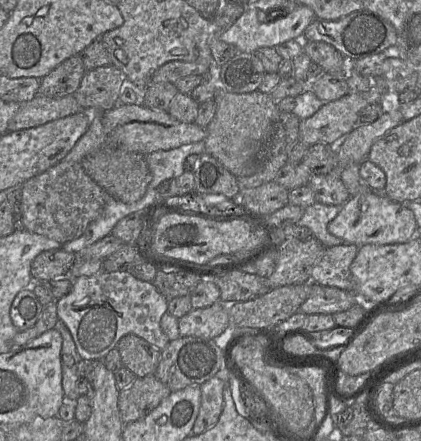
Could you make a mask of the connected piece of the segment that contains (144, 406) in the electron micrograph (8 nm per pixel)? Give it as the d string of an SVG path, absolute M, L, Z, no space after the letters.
M155 375L137 377L128 388L119 393L121 420L128 424L144 418L170 393L170 389Z

